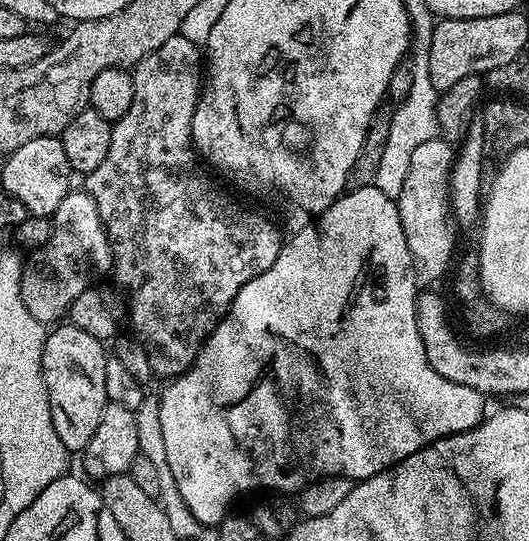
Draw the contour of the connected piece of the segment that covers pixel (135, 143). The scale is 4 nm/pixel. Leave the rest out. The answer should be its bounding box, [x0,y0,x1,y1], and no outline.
[86,33,282,381]

